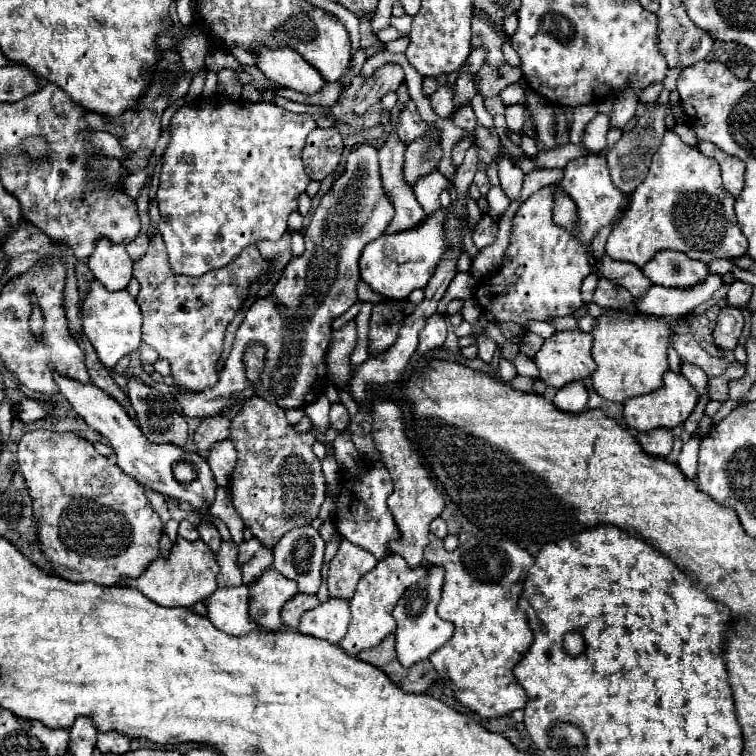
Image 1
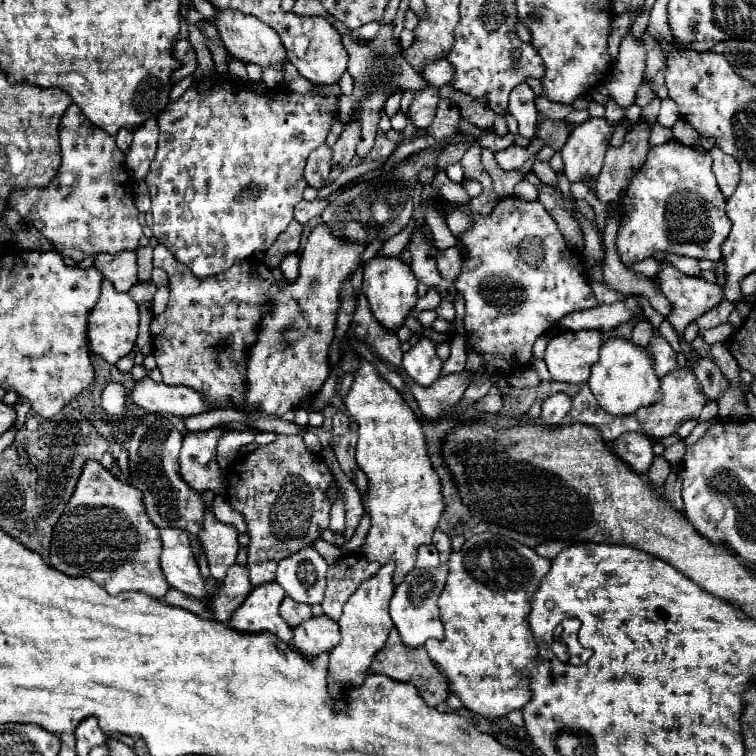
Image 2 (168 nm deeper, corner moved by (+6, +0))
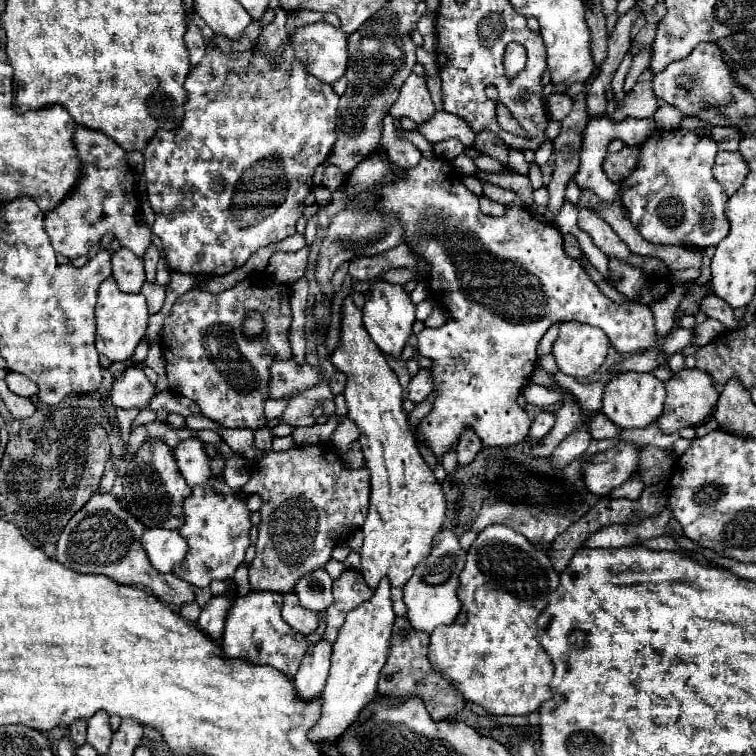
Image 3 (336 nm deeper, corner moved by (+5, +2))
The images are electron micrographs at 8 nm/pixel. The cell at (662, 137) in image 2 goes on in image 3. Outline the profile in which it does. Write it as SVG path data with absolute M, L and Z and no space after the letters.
M623 147L619 153L609 153L603 161L603 169L607 177L615 183L627 179L635 169L637 155L639 155L639 147Z

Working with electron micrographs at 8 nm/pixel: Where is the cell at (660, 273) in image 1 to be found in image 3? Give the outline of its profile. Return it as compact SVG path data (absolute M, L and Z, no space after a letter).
M707 295L701 303L701 309L707 313L707 317L717 319L719 323L723 323L723 327L727 331L733 331L733 329L739 327L739 319L735 319L733 309L723 299L719 299L715 295Z

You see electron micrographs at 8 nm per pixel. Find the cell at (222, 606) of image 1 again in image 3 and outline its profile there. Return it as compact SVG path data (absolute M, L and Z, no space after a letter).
M162 527L145 529L141 545L145 553L149 551L151 565L161 573L171 573L187 555L187 541L177 531L167 531Z

